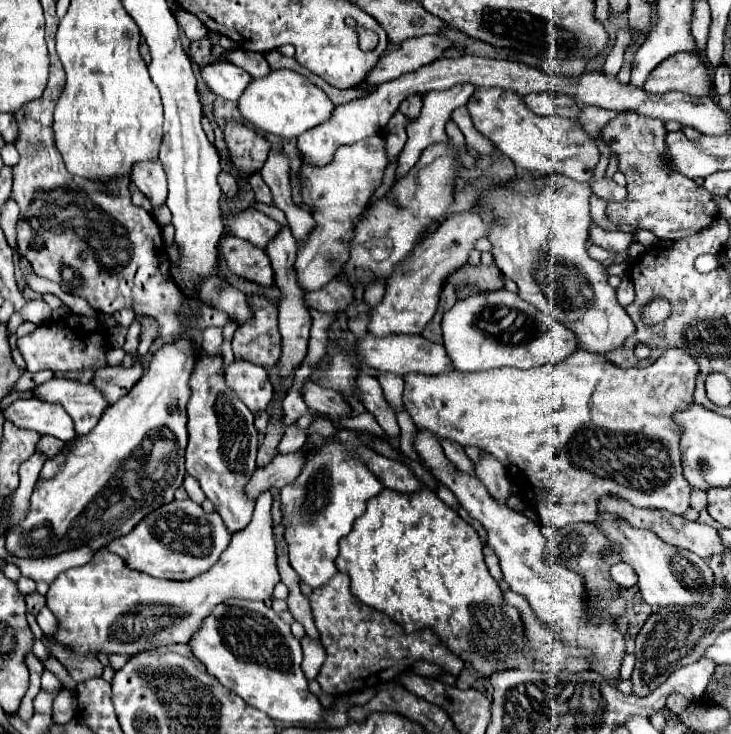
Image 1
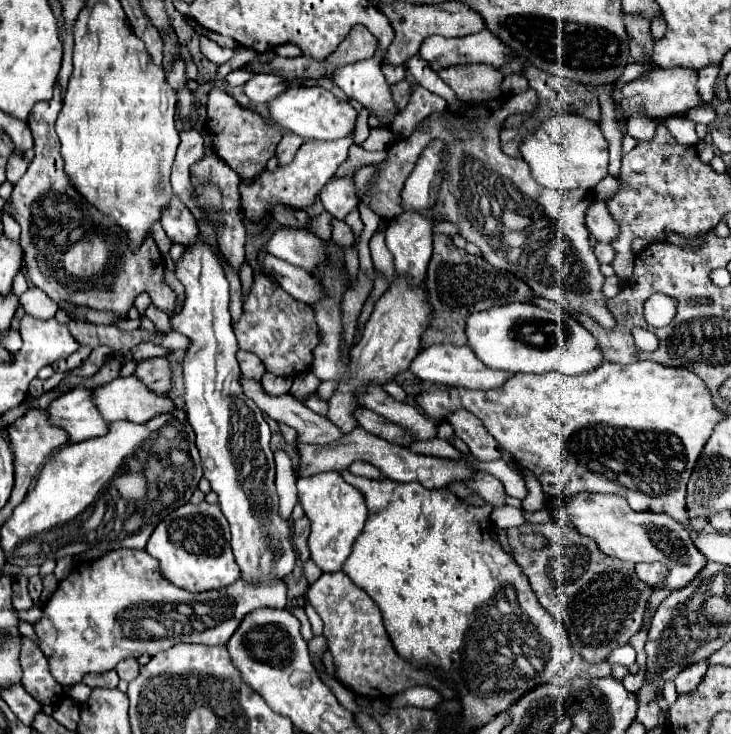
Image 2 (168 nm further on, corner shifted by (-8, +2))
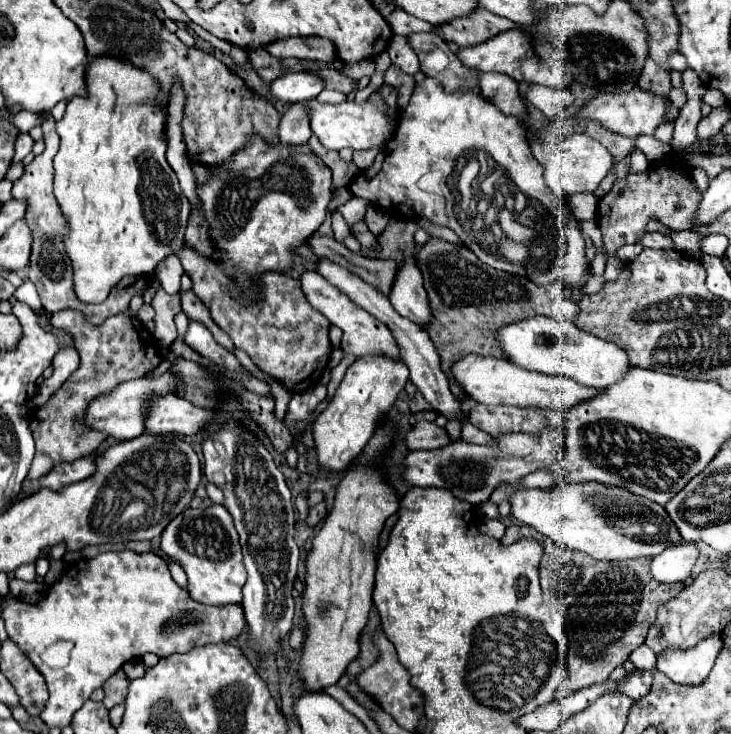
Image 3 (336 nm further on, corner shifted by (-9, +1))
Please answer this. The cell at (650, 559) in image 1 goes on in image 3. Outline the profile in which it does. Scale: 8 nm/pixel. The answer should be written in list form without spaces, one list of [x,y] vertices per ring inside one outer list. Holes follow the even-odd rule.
[[[563,481],[557,487],[549,489],[517,489],[509,495],[507,499],[511,503],[511,515],[533,529],[537,529],[541,535],[553,539],[555,543],[575,549],[575,551],[585,551],[593,559],[605,559],[605,561],[621,561],[629,557],[639,557],[639,555],[659,555],[663,549],[669,545],[677,545],[683,539],[679,537],[679,531],[675,529],[675,523],[671,517],[665,513],[665,509],[645,497],[635,497],[627,489],[619,487],[607,487],[603,483],[587,481],[587,483],[567,483]]]

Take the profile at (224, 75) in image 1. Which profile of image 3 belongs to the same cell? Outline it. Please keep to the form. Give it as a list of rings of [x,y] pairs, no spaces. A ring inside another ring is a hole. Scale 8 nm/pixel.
[[[289,73],[271,83],[273,95],[287,103],[315,99],[323,89],[325,79],[317,73]]]

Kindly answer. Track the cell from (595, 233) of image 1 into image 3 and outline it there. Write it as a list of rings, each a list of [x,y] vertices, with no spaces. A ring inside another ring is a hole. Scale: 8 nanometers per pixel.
[[[579,193],[579,195],[569,195],[567,205],[573,211],[573,215],[579,221],[593,221],[597,213],[597,199],[593,193]]]

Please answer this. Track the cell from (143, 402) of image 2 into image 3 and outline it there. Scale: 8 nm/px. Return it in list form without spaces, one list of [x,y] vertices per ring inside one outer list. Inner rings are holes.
[[[165,395],[155,397],[147,407],[147,431],[161,433],[177,433],[177,435],[195,435],[205,429],[213,411],[195,407],[183,397]]]

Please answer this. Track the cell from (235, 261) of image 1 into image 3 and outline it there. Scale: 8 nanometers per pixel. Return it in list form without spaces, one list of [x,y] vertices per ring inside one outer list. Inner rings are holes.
[[[313,271],[303,273],[301,283],[303,283],[303,291],[305,291],[309,303],[345,333],[345,339],[341,343],[341,349],[345,353],[353,353],[357,357],[385,355],[391,359],[403,359],[399,353],[399,345],[397,345],[395,337],[391,335],[391,331],[385,327],[385,323],[381,323],[379,319],[371,317],[367,311],[357,307],[347,295],[343,295],[343,291],[339,291],[335,285],[331,285],[327,279],[323,279],[319,273],[313,273]]]

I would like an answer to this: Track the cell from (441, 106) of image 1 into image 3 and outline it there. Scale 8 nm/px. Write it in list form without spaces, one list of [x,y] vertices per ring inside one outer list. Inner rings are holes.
[[[405,261],[401,265],[389,299],[393,309],[397,309],[401,317],[407,317],[421,329],[427,329],[427,325],[431,323],[431,309],[427,293],[423,289],[423,277],[415,263]]]

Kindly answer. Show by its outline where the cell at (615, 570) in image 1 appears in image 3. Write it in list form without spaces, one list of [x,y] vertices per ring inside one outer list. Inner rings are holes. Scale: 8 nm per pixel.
[[[695,543],[683,545],[671,545],[671,549],[665,549],[659,557],[653,557],[651,571],[653,577],[661,583],[677,583],[685,581],[699,559],[699,549]]]

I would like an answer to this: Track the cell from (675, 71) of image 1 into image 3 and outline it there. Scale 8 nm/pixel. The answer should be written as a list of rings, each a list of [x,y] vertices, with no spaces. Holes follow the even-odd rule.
[[[633,87],[629,93],[599,93],[585,107],[581,107],[577,115],[581,119],[591,119],[601,123],[607,131],[613,131],[625,137],[639,137],[639,135],[651,135],[657,129],[657,125],[663,123],[667,105],[669,101],[665,97]]]

